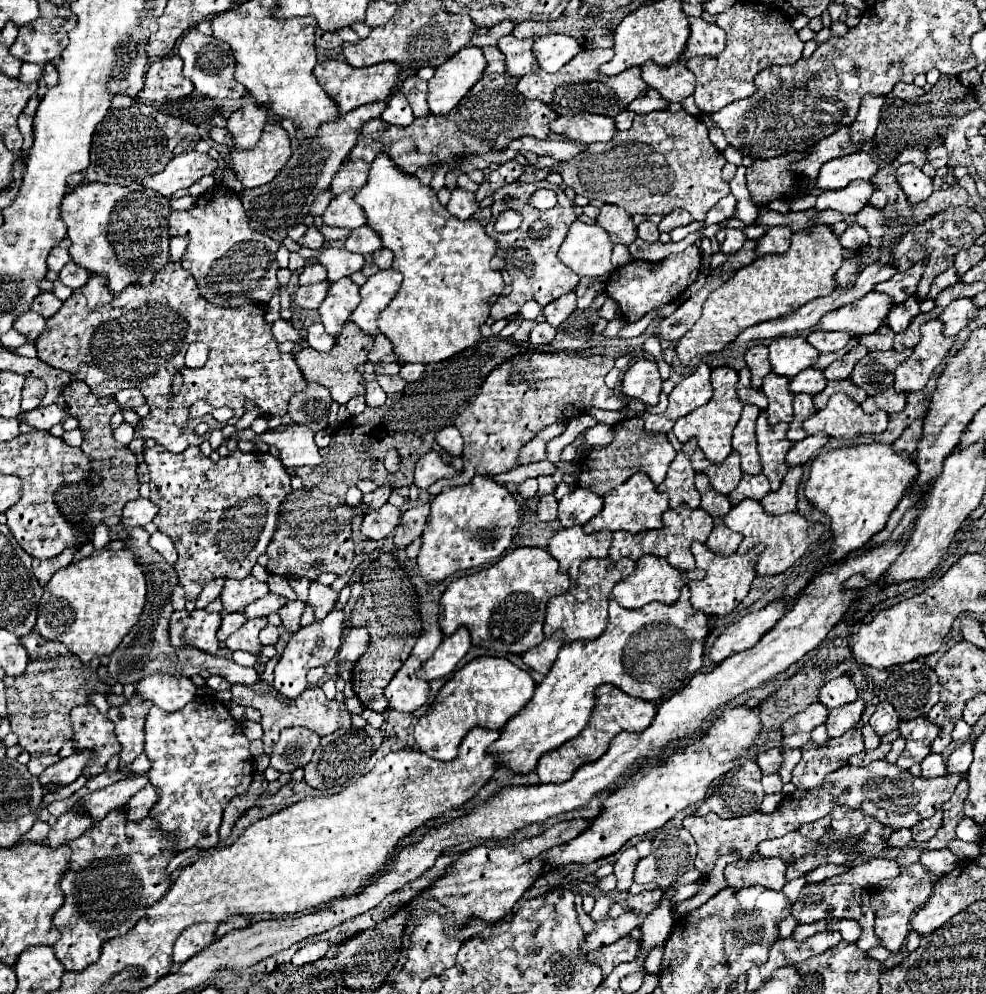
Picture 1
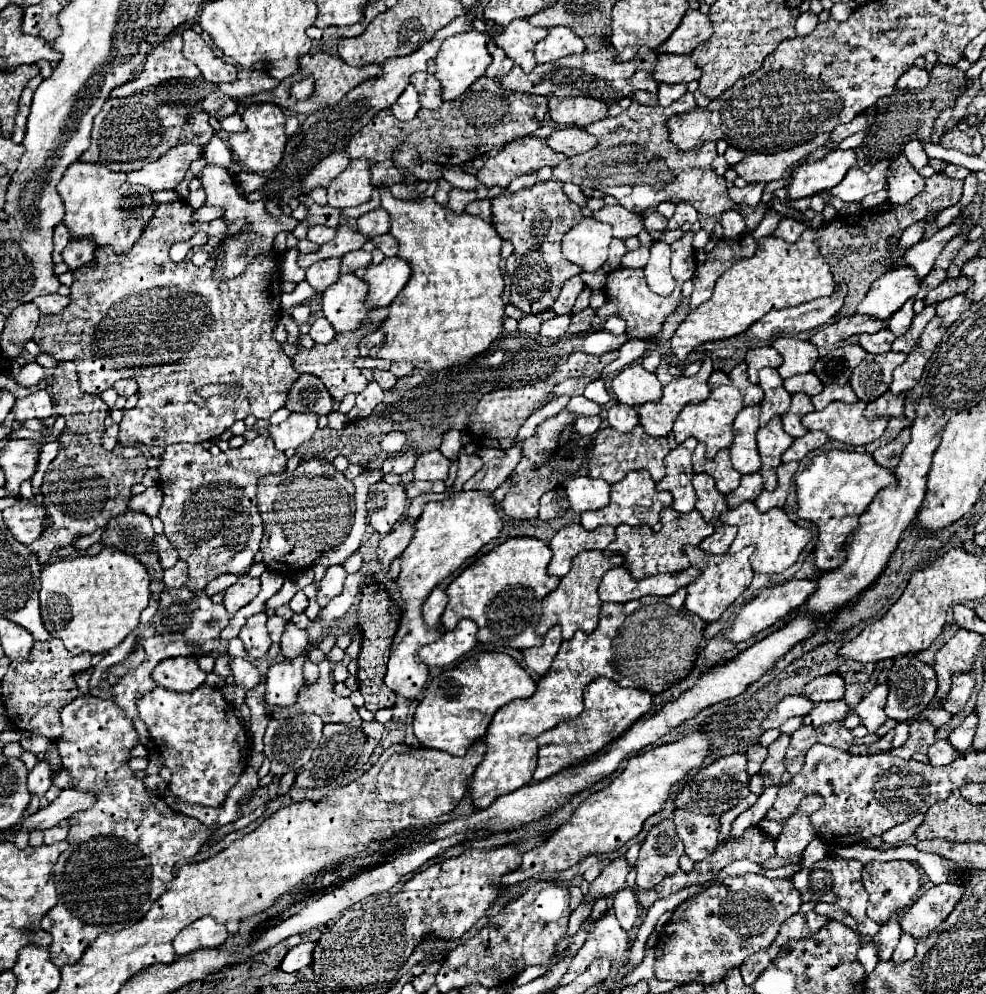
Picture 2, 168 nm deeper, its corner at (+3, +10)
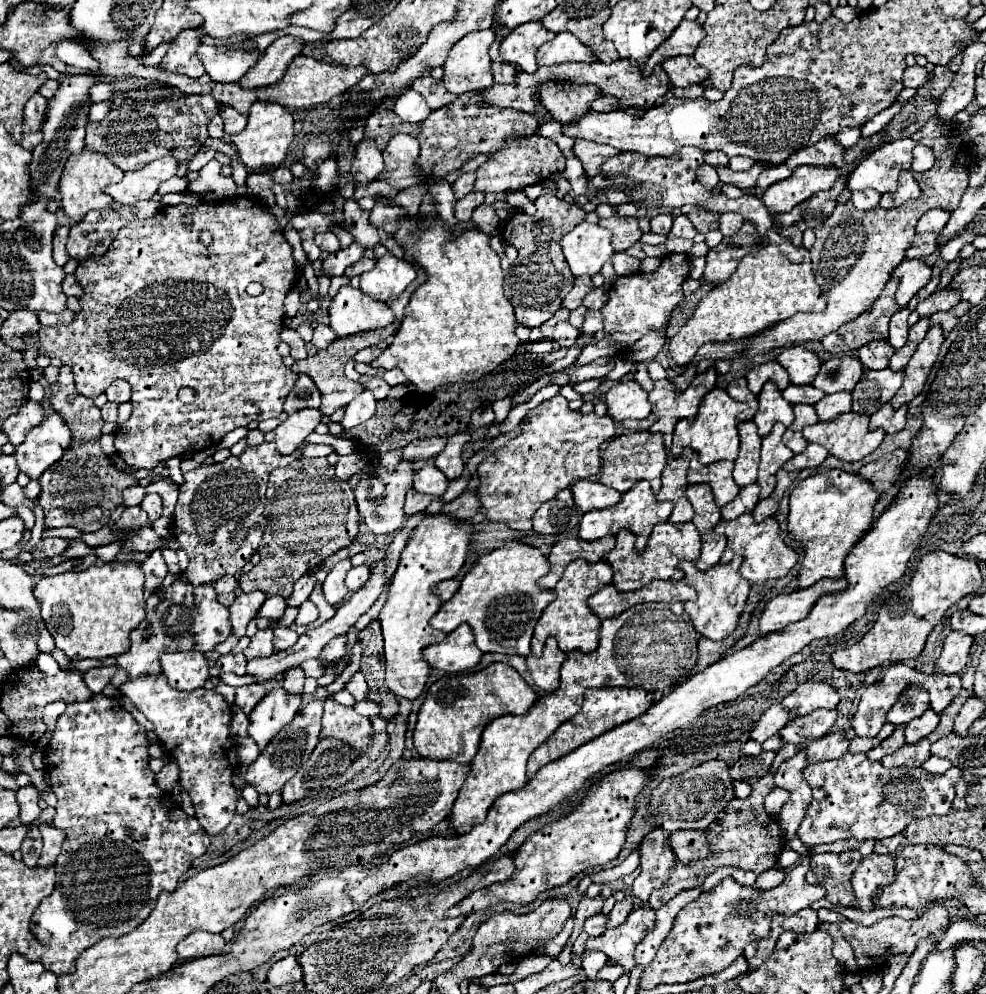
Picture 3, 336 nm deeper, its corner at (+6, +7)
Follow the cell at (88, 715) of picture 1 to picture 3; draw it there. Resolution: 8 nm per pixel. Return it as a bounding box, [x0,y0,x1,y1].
[30,694,210,976]

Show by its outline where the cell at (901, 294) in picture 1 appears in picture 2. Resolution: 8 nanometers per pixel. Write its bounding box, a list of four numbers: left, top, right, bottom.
[903,225,959,279]

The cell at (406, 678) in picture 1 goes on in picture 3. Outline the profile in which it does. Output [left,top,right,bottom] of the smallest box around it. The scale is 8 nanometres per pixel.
[378,514,472,700]

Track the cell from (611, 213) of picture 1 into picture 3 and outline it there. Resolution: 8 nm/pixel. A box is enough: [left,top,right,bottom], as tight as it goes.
[598,214,642,252]

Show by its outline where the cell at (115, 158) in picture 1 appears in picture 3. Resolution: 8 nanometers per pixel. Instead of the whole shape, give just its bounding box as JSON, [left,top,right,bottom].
[86,82,218,170]

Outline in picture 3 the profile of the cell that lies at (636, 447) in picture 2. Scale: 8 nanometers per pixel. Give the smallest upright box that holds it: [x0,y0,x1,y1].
[598,432,668,494]

